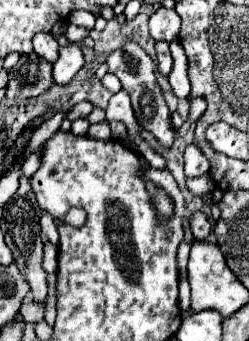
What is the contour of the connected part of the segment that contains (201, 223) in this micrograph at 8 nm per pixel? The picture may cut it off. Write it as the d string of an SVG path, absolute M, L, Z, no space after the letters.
M195 212L195 214L191 214L189 224L191 224L191 232L193 232L195 240L205 240L205 238L209 236L209 232L211 232L209 218L207 218L203 212Z

